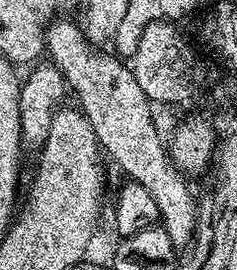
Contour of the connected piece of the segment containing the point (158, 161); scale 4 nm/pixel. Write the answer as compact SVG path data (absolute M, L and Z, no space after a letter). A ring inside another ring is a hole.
M59 17L54 20L47 28L47 34L45 36L45 51L49 56L50 62L54 63L56 69L65 77L68 88L73 92L73 95L76 95L79 100L77 100L77 106L80 111L85 113L85 117L89 121L89 125L93 125L93 133L97 133L97 141L99 142L100 148L105 152L106 158L111 159L120 167L121 170L127 174L126 178L132 183L140 183L145 185L145 190L153 196L153 201L157 201L157 209L159 210L159 217L161 220L161 226L165 229L165 233L169 233L169 241L173 241L173 245L176 249L187 249L190 248L194 237L195 237L195 227L199 223L199 208L197 206L196 196L191 196L191 187L187 184L188 178L175 166L175 163L172 162L168 144L165 142L165 139L162 139L159 136L159 127L155 124L155 119L151 116L151 110L153 110L153 104L150 99L145 97L145 89L141 89L141 85L137 85L137 77L131 72L130 66L119 55L115 53L109 53L106 55L106 50L100 49L98 46L88 42L83 36L83 28L78 22L70 23L70 18Z

